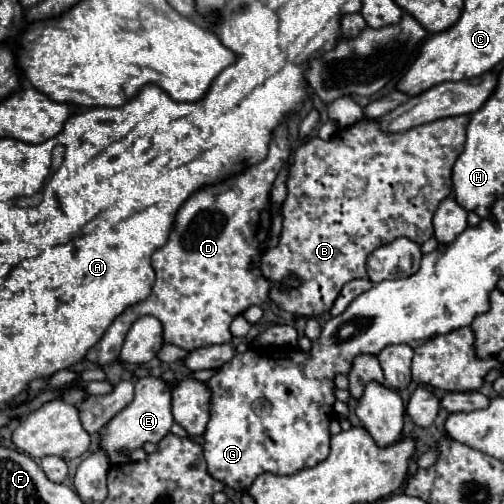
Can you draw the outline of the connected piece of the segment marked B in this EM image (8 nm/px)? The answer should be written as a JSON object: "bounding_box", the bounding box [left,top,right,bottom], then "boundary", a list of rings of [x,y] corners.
{"bounding_box":[260,116,468,318],"boundary":[[[454,116],[406,132],[384,132],[378,120],[364,118],[348,128],[340,128],[330,140],[314,136],[300,144],[286,180],[288,198],[282,204],[282,240],[260,258],[260,270],[266,280],[282,282],[284,278],[296,276],[298,286],[288,290],[270,288],[270,298],[290,314],[306,318],[320,316],[332,308],[346,282],[366,276],[366,258],[374,248],[390,244],[400,236],[418,244],[430,240],[434,236],[432,216],[440,202],[452,196],[450,172],[464,148],[466,126],[468,116]]]}

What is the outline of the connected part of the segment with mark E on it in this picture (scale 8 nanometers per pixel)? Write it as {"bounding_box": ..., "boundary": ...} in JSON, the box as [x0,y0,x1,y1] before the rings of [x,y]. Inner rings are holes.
{"bounding_box":[100,376,174,464],"boundary":[[[146,376],[136,380],[134,386],[136,386],[134,400],[122,412],[118,412],[100,432],[100,448],[106,452],[110,464],[130,462],[130,456],[124,454],[124,450],[132,452],[142,448],[146,442],[160,442],[170,432],[170,426],[174,424],[170,412],[170,390],[160,378]]]}

